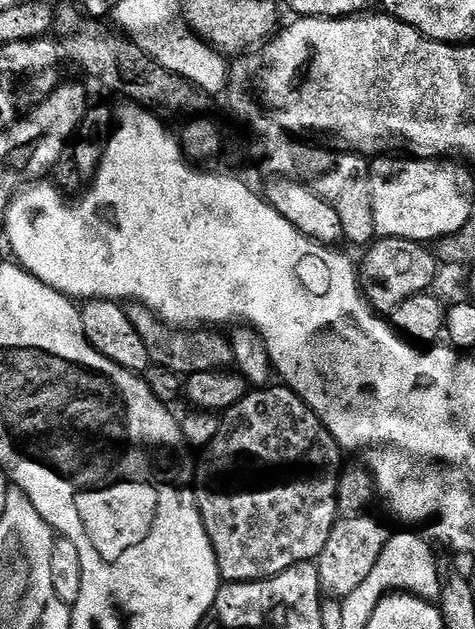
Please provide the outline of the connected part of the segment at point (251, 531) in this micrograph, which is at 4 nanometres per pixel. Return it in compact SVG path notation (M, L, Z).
M267 386L259 390L249 391L234 406L220 416L218 434L203 449L200 465L196 468L196 492L194 491L194 507L200 514L203 535L212 543L212 552L216 555L216 568L220 571L221 581L234 584L251 584L258 580L268 580L284 572L290 566L301 564L307 560L315 561L320 551L326 546L327 536L338 521L337 487L338 473L332 455L338 452L338 445L332 439L324 425L314 413L309 412L308 405L287 386Z

